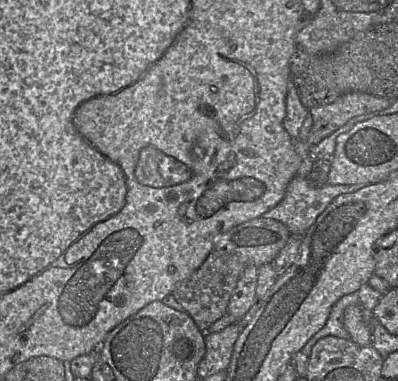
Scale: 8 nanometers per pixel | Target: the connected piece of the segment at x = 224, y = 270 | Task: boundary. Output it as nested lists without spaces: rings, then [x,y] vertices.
[[[259,217],[237,225],[221,234],[202,265],[187,279],[176,285],[171,295],[205,332],[214,322],[227,314],[227,308],[242,272],[249,266],[272,263],[286,245],[291,232],[280,221]]]

